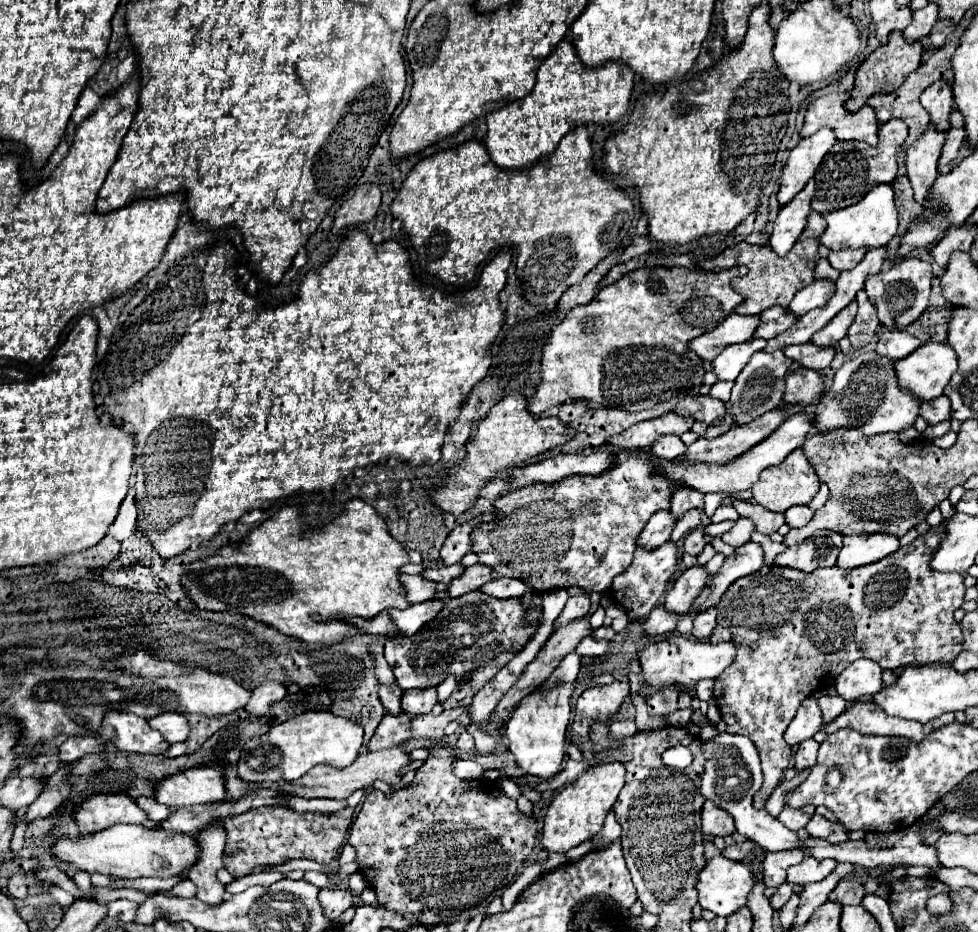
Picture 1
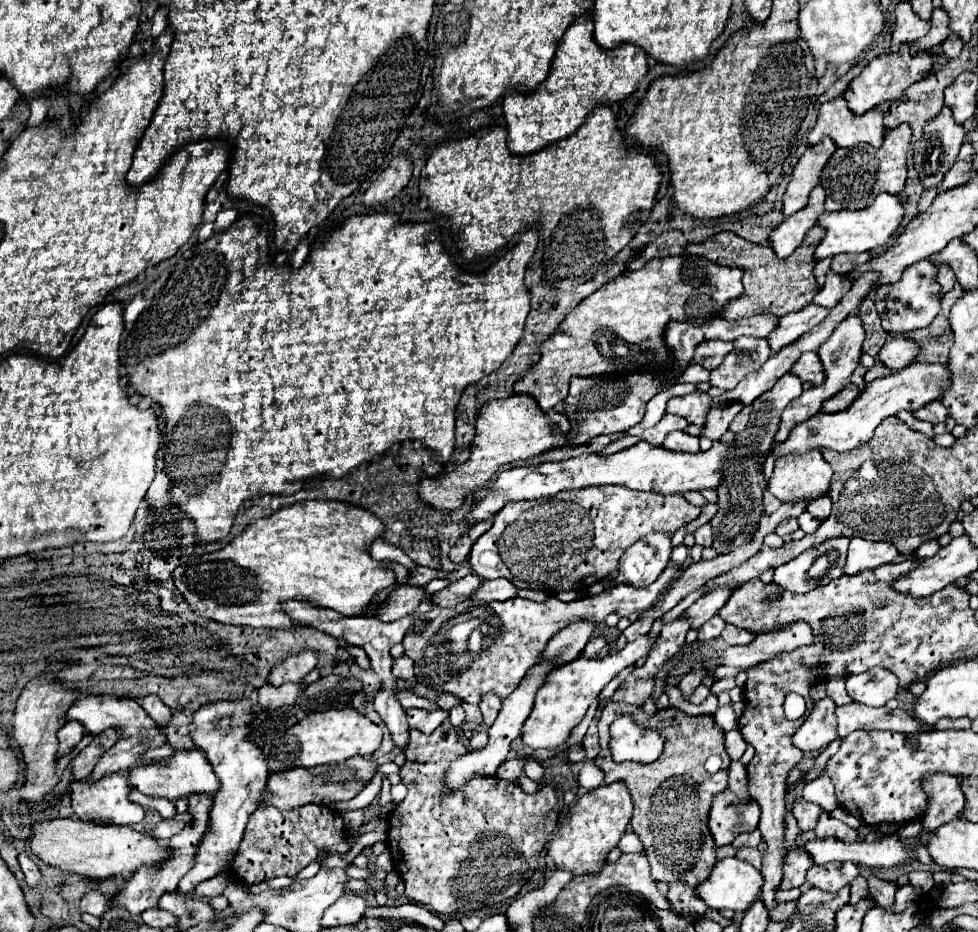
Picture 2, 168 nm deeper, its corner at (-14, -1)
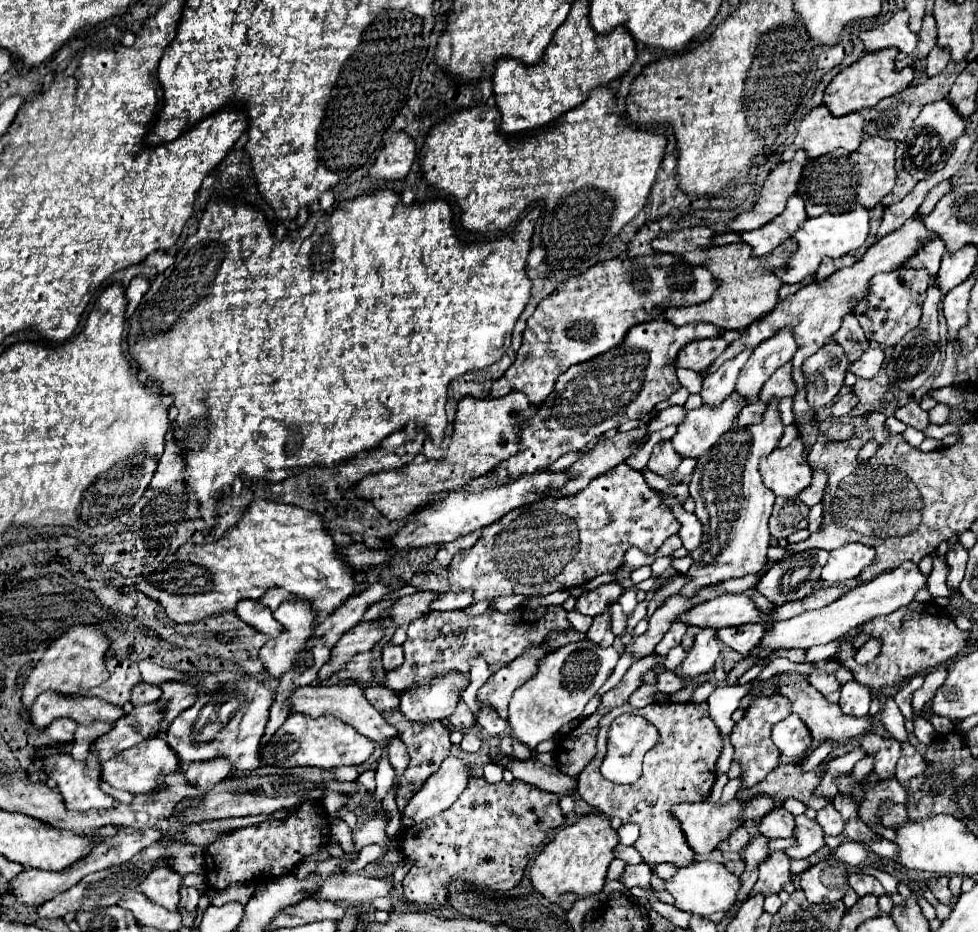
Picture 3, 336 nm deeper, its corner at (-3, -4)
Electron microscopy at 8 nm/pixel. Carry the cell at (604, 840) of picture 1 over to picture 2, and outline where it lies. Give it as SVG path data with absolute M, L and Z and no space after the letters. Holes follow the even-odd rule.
M626 831L626 833L624 833L624 837L622 837L620 843L618 843L618 849L620 849L622 853L642 853L642 851L644 851L638 835L632 833L632 831Z

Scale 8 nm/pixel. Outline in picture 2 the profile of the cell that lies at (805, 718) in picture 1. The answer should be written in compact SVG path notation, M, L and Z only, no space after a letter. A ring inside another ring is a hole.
M824 697L814 703L812 713L806 717L804 725L794 733L792 743L804 753L818 753L836 739L836 715L834 701Z

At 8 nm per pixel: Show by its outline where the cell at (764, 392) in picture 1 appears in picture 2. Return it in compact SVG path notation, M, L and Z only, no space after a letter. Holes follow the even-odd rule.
M786 373L782 379L778 379L774 389L766 391L762 397L758 397L752 403L748 427L734 435L734 447L726 455L726 465L722 469L724 475L716 489L718 513L710 521L712 531L714 531L712 549L716 549L718 555L730 553L730 549L744 545L754 535L754 529L758 529L758 517L762 515L762 493L768 489L768 481L764 479L764 459L762 457L768 455L774 445L774 435L778 431L782 411L802 391L804 391L802 381L794 377L792 373Z

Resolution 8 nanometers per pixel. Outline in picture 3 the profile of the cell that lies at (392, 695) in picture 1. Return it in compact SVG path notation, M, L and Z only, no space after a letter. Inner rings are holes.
M385 644L383 646L383 670L391 672L393 668L403 664L403 650L401 646L393 646L393 644Z

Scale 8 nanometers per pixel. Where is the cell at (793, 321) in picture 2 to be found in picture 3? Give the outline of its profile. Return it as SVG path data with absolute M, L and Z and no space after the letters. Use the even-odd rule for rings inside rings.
M785 326L777 330L771 338L763 340L759 348L755 348L755 352L751 354L751 360L747 360L747 364L743 366L743 372L739 374L739 384L735 390L741 396L749 398L751 402L757 400L757 394L767 382L767 378L779 366L783 366L793 358L795 348L797 344L793 340L793 328Z

